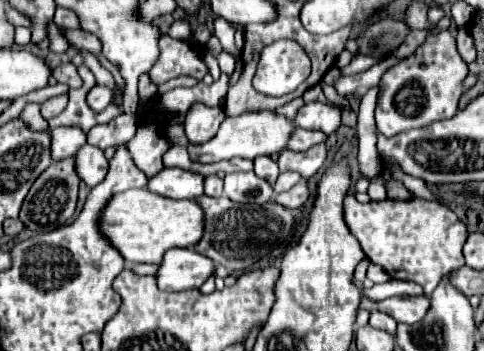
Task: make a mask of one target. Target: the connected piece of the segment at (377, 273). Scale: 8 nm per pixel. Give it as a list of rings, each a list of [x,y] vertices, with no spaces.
[[[370,262],[370,266],[368,266],[366,278],[368,278],[370,282],[374,282],[374,284],[380,284],[380,282],[388,282],[388,280],[390,280],[390,276],[384,272],[384,268],[380,268],[378,264],[372,264],[372,262]]]

